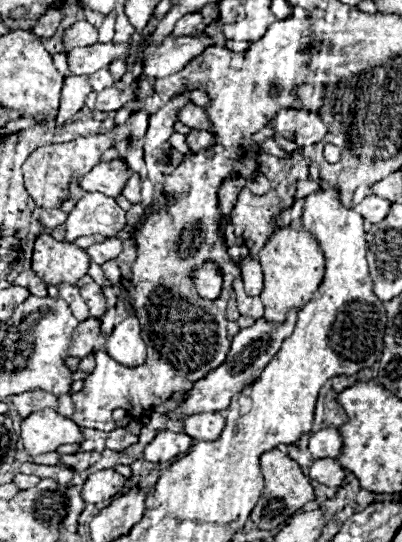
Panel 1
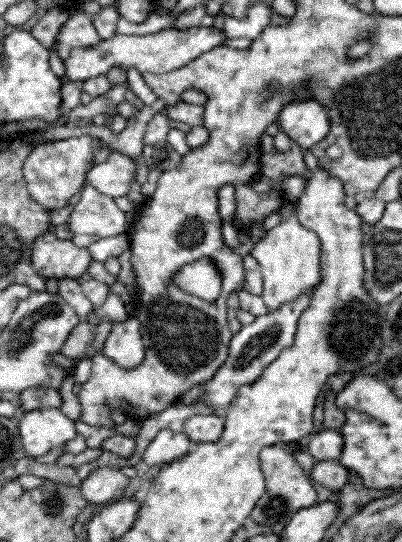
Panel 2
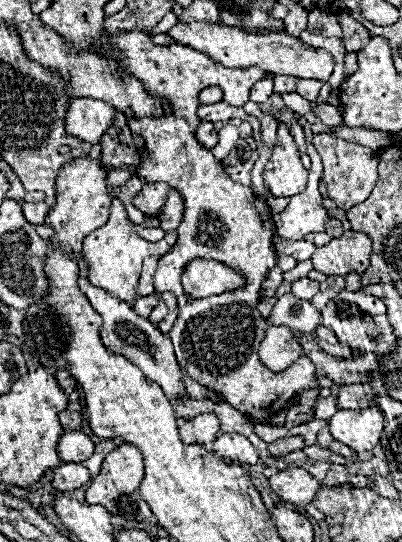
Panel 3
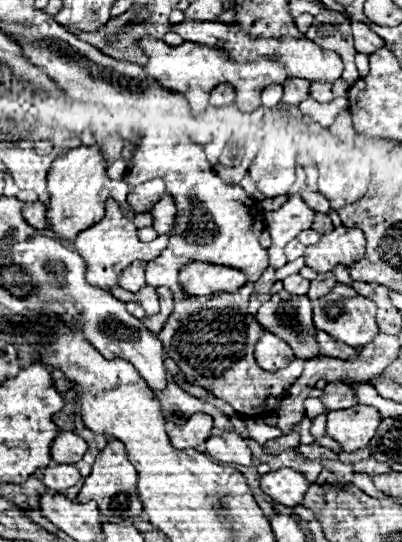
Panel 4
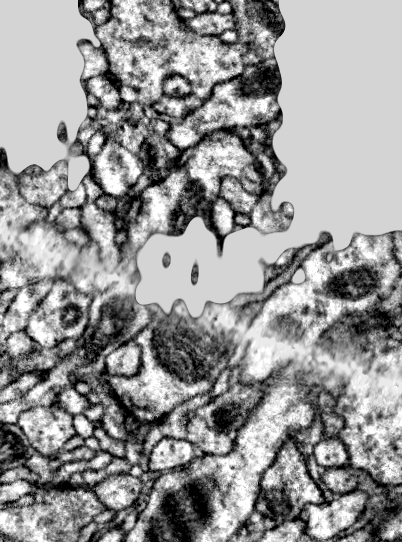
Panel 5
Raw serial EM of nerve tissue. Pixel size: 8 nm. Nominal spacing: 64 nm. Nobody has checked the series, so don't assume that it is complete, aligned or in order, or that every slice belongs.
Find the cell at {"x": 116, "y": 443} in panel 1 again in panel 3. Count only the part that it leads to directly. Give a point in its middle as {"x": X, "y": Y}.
{"x": 283, "y": 447}

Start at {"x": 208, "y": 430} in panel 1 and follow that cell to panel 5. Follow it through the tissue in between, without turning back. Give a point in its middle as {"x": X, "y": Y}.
{"x": 211, "y": 442}

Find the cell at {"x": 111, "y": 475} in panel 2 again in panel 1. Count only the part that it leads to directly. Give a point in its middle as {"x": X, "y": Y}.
{"x": 103, "y": 485}

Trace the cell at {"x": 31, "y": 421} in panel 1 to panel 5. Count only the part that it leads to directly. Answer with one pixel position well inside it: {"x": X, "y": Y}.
{"x": 48, "y": 428}

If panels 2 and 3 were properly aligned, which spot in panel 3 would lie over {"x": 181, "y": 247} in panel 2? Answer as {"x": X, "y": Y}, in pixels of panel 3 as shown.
{"x": 220, "y": 247}

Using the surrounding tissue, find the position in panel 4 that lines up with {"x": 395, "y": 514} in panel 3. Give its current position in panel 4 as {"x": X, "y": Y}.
{"x": 387, "y": 513}

